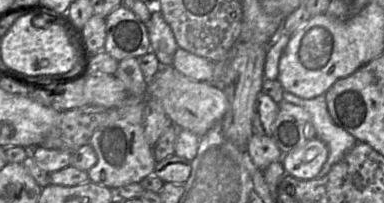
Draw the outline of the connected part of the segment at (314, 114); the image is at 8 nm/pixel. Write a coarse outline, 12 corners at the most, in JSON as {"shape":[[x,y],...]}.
{"shape":[[284,90],[283,100],[310,114],[328,158],[324,177],[357,140],[334,122],[325,94],[304,99]]}

